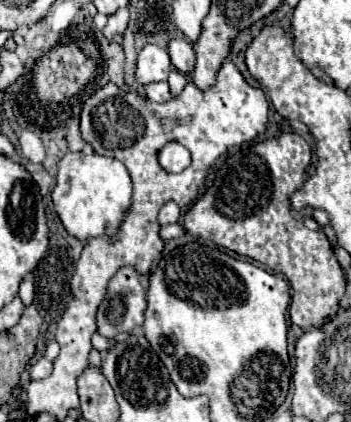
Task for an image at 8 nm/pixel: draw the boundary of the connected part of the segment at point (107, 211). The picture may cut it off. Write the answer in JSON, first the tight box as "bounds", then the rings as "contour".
{"bounds":[51,152,133,242],"contour":[[[71,152],[65,154],[59,162],[57,184],[53,188],[51,198],[67,234],[83,242],[89,238],[103,238],[103,236],[115,242],[119,228],[131,208],[131,194],[133,194],[133,180],[125,164],[107,156]]]}

